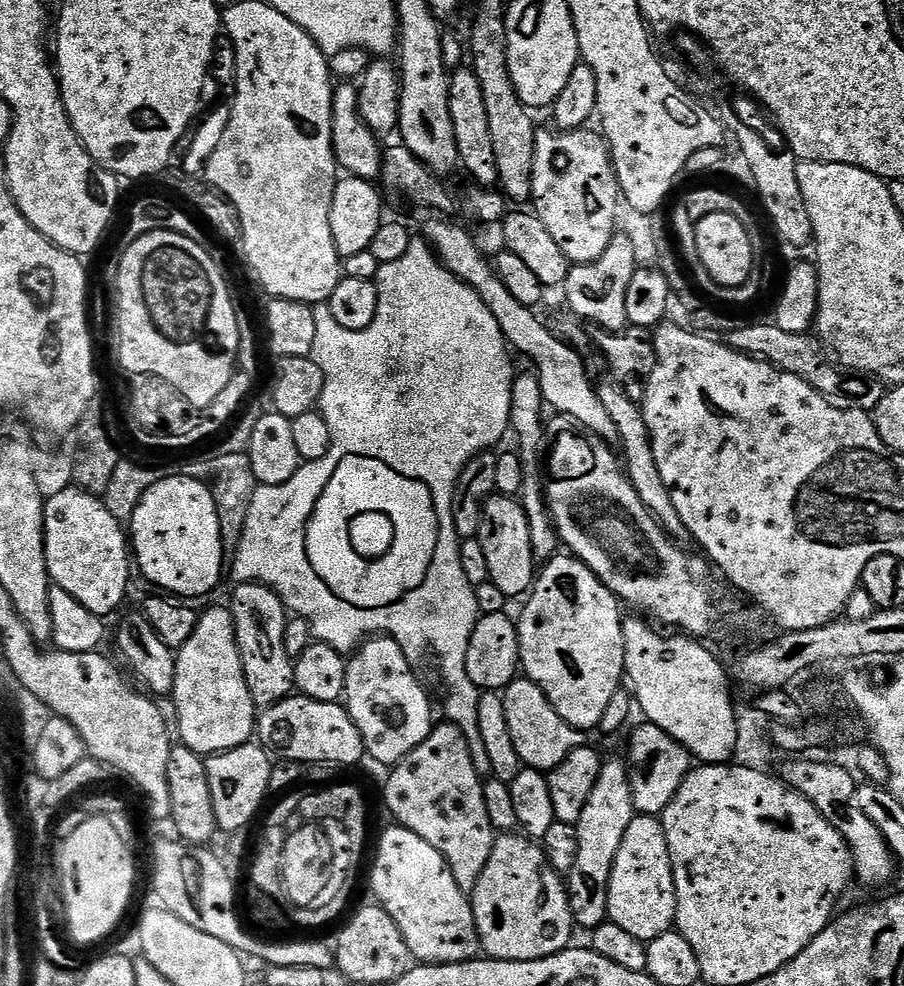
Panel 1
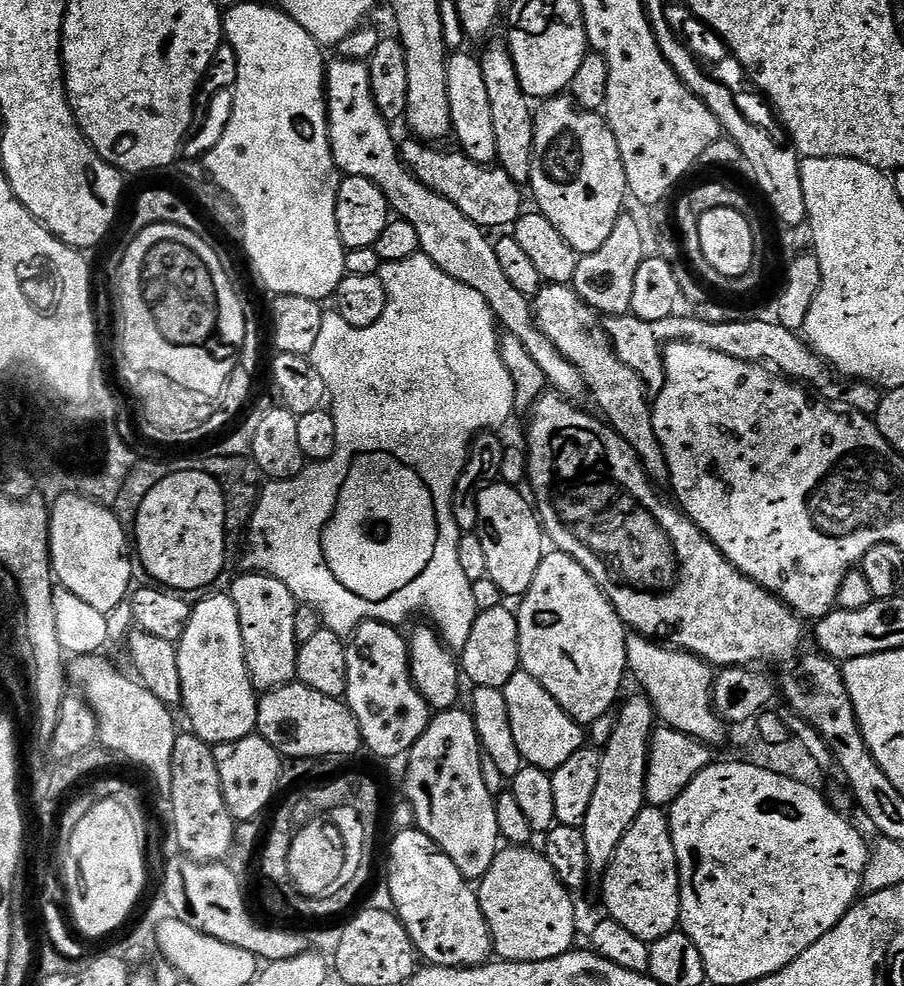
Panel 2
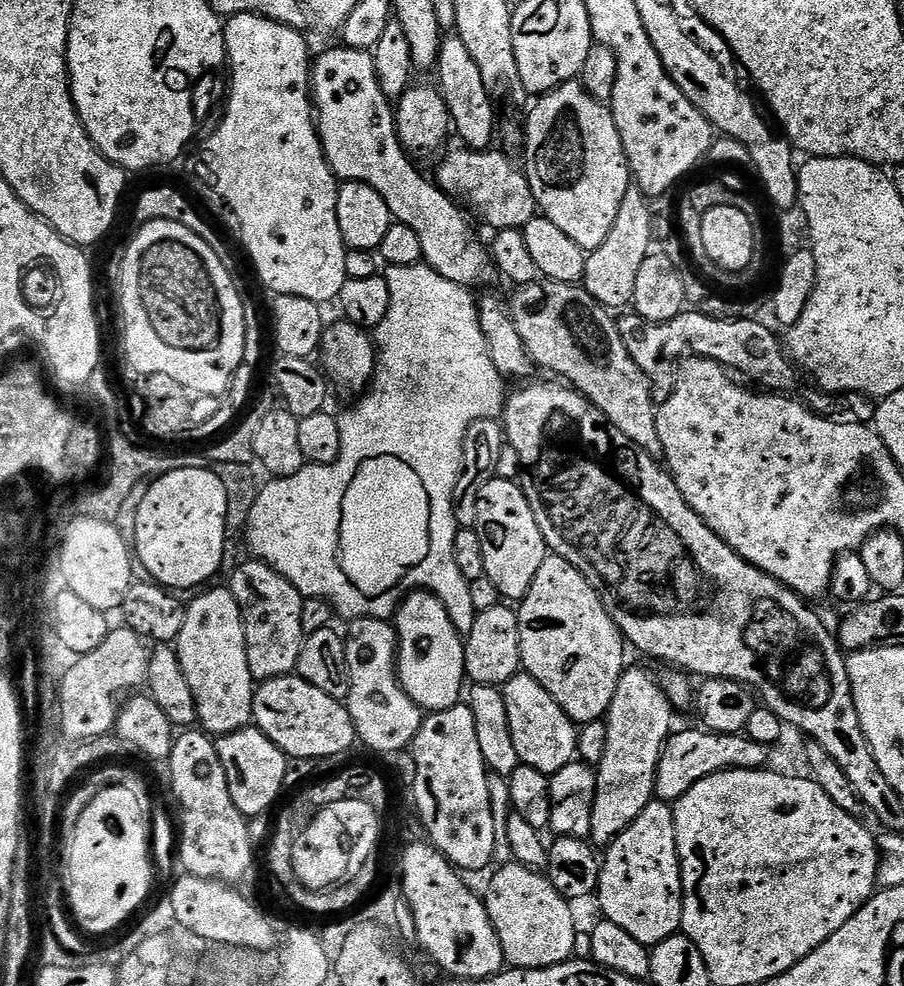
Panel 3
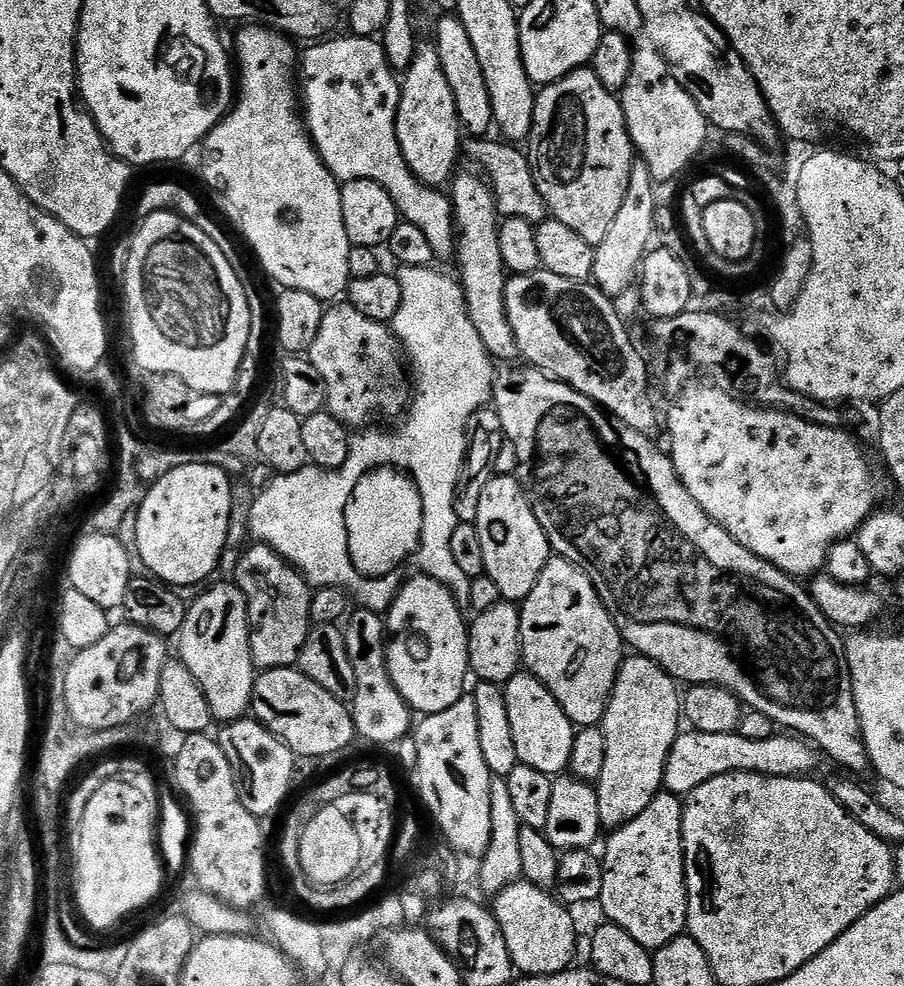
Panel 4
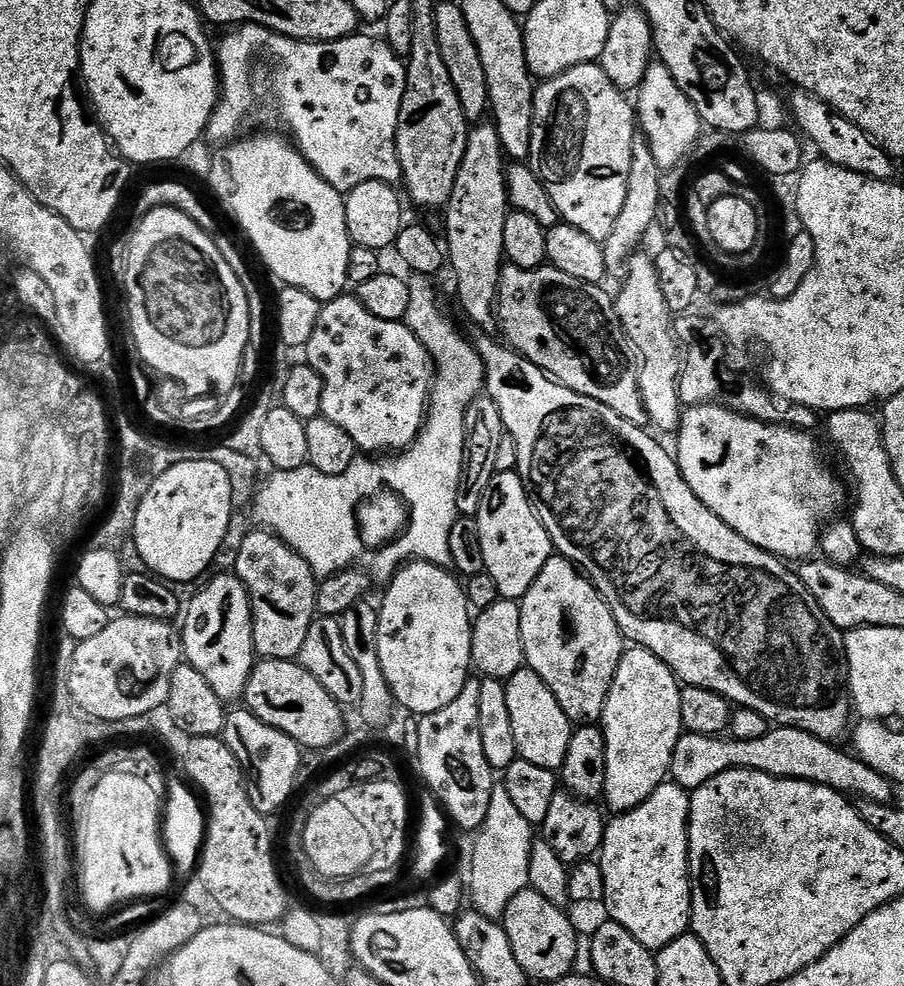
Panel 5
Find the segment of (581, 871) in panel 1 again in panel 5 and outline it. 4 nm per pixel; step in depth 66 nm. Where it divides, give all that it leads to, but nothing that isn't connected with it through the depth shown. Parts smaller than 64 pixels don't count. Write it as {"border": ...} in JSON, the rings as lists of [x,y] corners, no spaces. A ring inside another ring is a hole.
{"border":[[[629,647],[618,662],[618,670],[606,698],[604,712],[599,718],[606,742],[606,782],[602,800],[613,808],[613,813],[634,810],[639,804],[646,802],[646,798],[650,798],[650,794],[654,794],[660,784],[669,779],[674,750],[684,732],[681,687],[670,666],[666,666],[662,658],[650,654],[650,650],[645,648]]]}

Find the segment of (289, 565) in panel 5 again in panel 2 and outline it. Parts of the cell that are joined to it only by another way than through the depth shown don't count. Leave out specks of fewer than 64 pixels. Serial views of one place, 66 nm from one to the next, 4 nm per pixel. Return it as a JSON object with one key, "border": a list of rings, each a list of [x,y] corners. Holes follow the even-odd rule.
{"border":[[[241,571],[241,576],[232,584],[230,595],[238,610],[238,622],[242,626],[242,642],[246,654],[246,666],[250,674],[250,682],[257,693],[272,692],[296,680],[296,659],[300,649],[294,634],[294,622],[298,602],[278,578],[270,578],[265,572]]]}

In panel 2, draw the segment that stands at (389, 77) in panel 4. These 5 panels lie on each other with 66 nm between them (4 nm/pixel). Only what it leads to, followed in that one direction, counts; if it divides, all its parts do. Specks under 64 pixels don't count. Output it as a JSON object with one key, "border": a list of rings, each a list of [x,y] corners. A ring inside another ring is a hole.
{"border":[[[339,58],[333,59],[333,61],[333,64],[331,61],[326,68],[326,99],[328,101],[328,133],[336,167],[344,176],[357,176],[374,182],[374,186],[378,186],[387,198],[389,209],[399,219],[405,220],[417,230],[418,242],[420,243],[419,251],[423,255],[429,256],[434,262],[434,266],[438,266],[446,274],[450,274],[450,278],[462,281],[466,286],[478,290],[478,294],[482,294],[482,298],[486,298],[486,302],[492,308],[492,313],[497,318],[499,327],[505,333],[518,338],[522,342],[522,346],[526,346],[530,358],[534,358],[534,362],[538,362],[538,366],[542,366],[542,374],[546,374],[548,387],[555,395],[562,396],[565,400],[579,401],[579,396],[585,395],[586,385],[578,366],[569,362],[556,349],[554,342],[550,342],[550,338],[546,338],[546,334],[542,334],[542,330],[536,324],[534,308],[529,297],[518,294],[518,289],[512,285],[510,278],[506,278],[506,273],[503,272],[502,265],[498,262],[495,243],[491,239],[488,241],[489,233],[485,229],[479,228],[474,222],[470,222],[470,218],[466,218],[466,214],[462,214],[462,210],[458,210],[458,206],[454,206],[454,202],[450,202],[445,196],[439,196],[433,188],[428,188],[414,173],[408,171],[400,155],[398,140],[392,137],[390,130],[392,128],[389,122],[380,113],[378,105],[375,104],[375,98],[372,97],[371,78],[367,63]]]}

